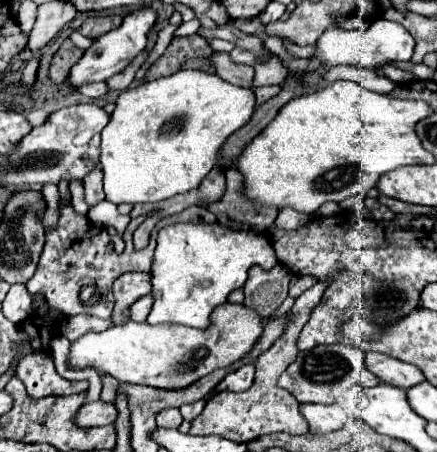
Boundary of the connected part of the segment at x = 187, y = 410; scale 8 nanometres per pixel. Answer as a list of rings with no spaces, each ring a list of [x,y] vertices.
[[[199,400],[199,402],[193,402],[193,404],[183,404],[179,410],[183,414],[183,420],[193,420],[197,414],[201,414],[205,406],[205,400]]]

